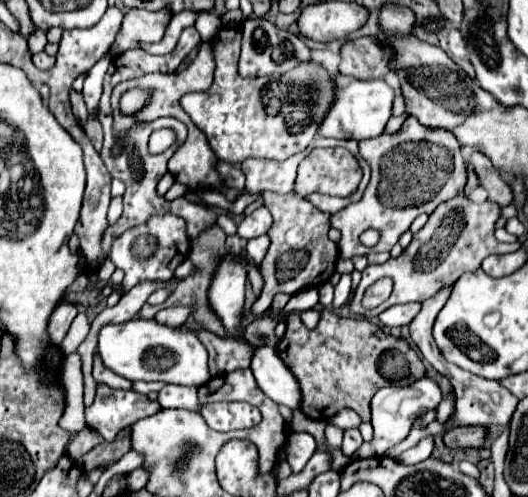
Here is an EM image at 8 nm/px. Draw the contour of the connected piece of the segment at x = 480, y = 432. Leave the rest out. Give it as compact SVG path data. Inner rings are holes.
M468 425L468 427L454 427L444 435L444 445L448 449L482 449L486 441L486 427L482 425Z

